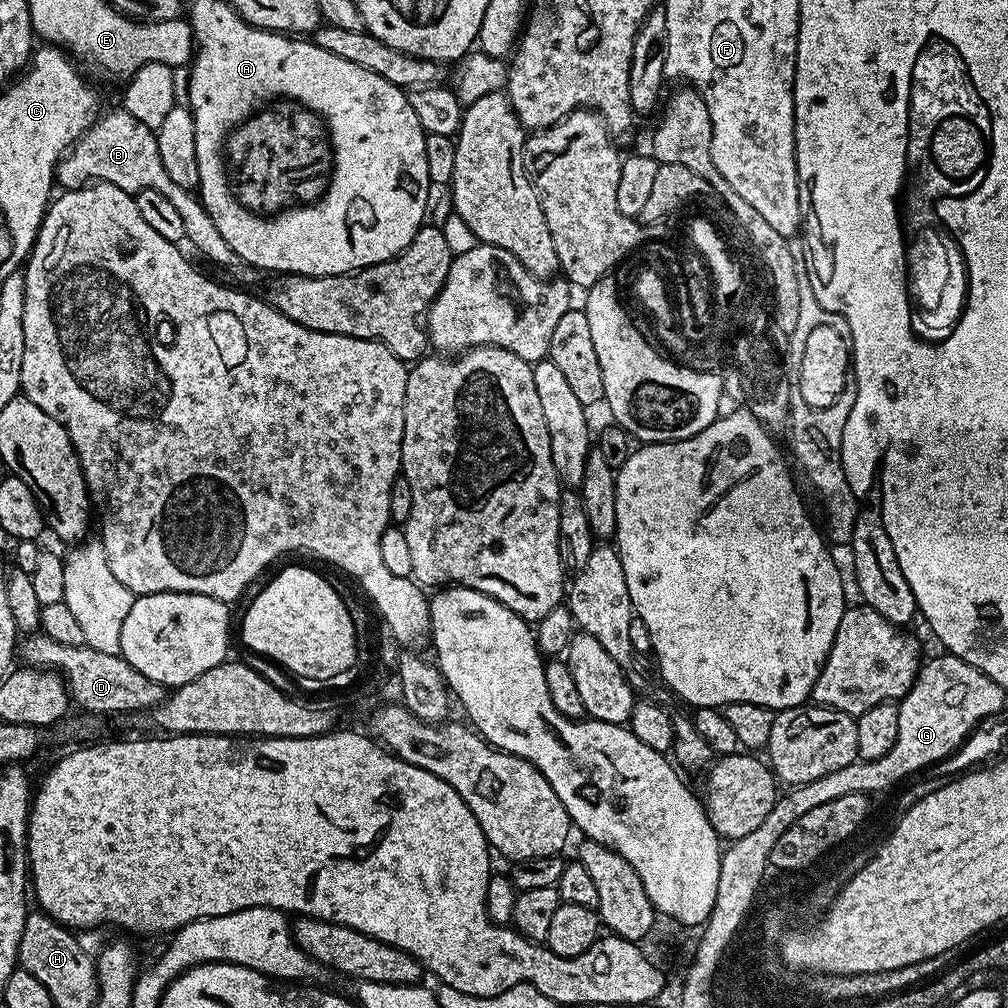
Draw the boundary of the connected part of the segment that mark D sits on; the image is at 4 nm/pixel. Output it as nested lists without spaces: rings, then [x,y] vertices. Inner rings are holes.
[[[43,634],[25,635],[18,648],[19,655],[24,656],[23,663],[34,668],[55,670],[64,677],[71,699],[77,709],[88,714],[105,714],[104,712],[144,712],[153,710],[166,697],[165,685],[146,678],[142,670],[134,670],[123,656],[106,654],[102,650],[87,646],[64,646],[54,642],[54,638]]]

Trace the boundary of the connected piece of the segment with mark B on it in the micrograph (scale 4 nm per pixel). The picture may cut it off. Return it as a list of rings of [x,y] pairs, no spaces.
[[[125,110],[108,112],[103,116],[104,113],[56,165],[55,183],[64,190],[85,188],[93,182],[118,186],[118,190],[126,190],[133,194],[142,190],[158,190],[166,194],[166,198],[170,198],[171,204],[178,209],[178,214],[182,214],[182,222],[186,222],[187,243],[192,243],[206,259],[232,270],[242,281],[254,281],[258,276],[257,269],[245,264],[244,259],[226,242],[226,238],[218,234],[218,226],[214,226],[214,218],[206,214],[199,195],[195,191],[178,186],[166,172],[154,129]]]

